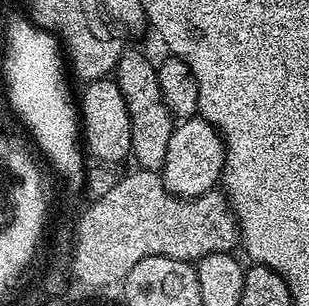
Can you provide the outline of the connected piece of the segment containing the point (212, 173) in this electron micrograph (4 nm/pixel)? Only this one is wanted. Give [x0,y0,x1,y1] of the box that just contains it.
[160,116,226,197]

